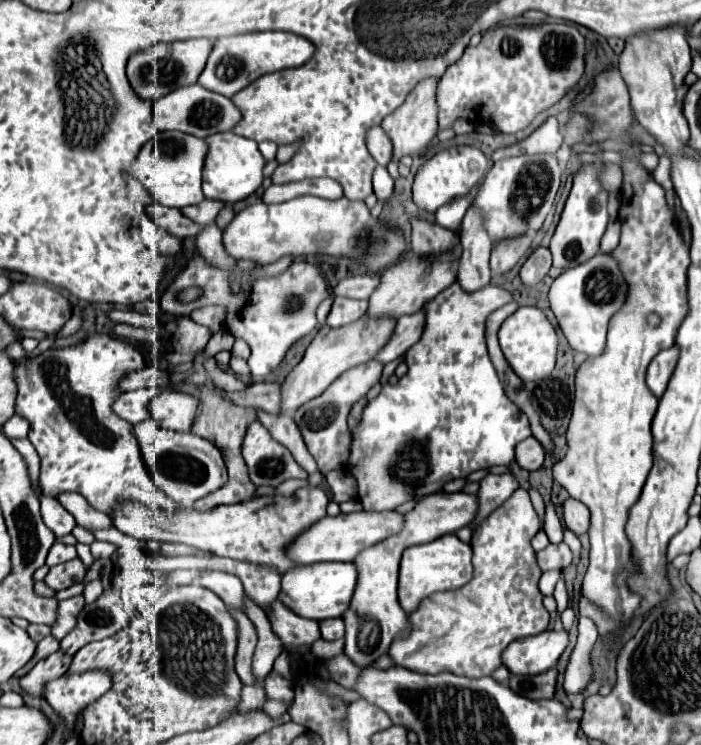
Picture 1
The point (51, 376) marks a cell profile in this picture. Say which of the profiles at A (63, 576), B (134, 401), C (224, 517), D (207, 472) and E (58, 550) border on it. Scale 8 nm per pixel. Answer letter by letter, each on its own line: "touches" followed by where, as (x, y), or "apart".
A: apart
B: touches (116, 412)
C: touches (160, 511)
D: touches (151, 477)
E: apart

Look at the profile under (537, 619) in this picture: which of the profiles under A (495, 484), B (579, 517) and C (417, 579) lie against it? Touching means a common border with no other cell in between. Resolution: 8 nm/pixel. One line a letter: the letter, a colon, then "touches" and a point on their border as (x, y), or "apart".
A: touches (500, 504)
B: apart
C: touches (451, 589)

